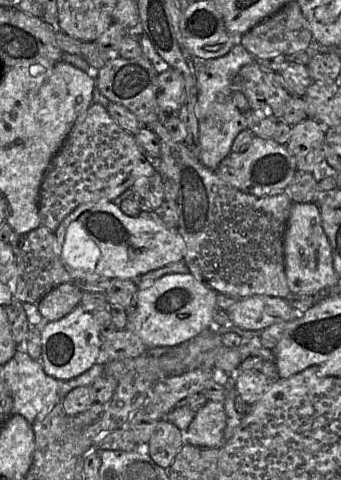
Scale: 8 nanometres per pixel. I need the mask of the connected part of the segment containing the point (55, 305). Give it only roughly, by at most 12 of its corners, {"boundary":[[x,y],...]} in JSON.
{"boundary":[[73,282],[61,284],[37,303],[47,322],[80,305]]}

